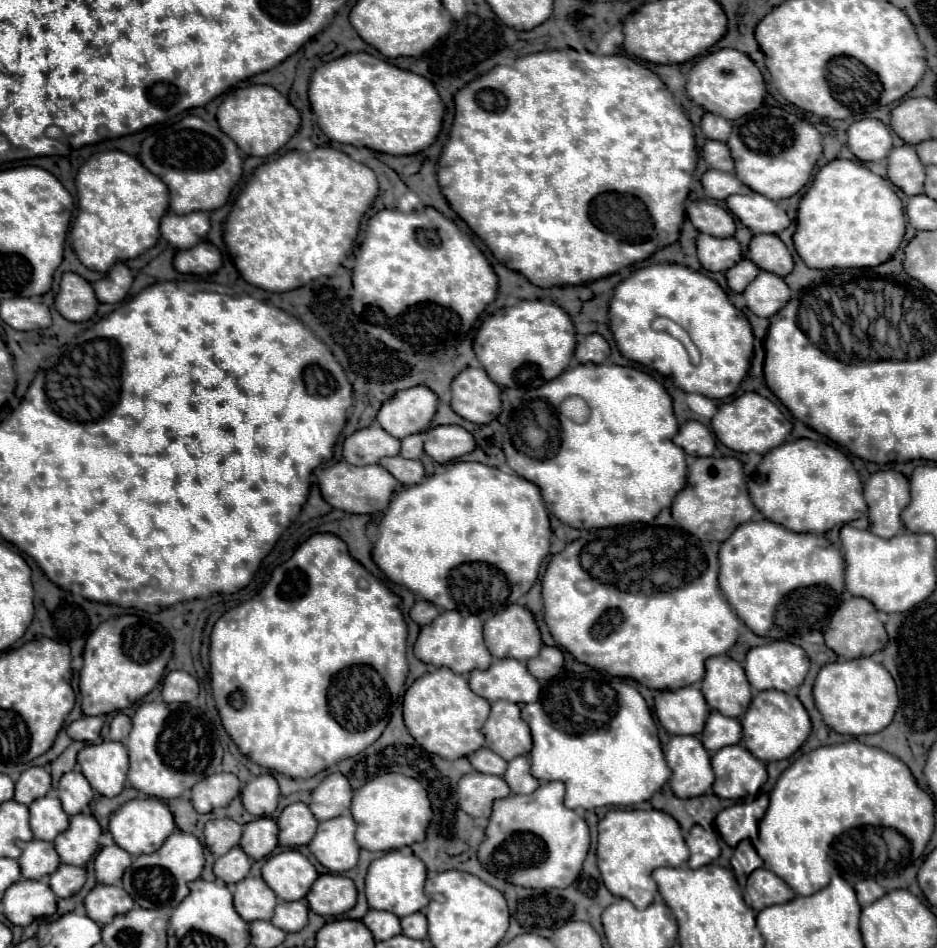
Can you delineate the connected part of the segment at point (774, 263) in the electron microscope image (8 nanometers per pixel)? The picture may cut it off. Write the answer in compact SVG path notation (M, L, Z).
M755 235L749 243L749 259L759 269L785 277L793 269L793 257L787 245L777 235Z

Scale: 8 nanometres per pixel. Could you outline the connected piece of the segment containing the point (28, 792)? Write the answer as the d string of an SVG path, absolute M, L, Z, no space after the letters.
M29 767L21 773L15 785L15 801L29 805L33 799L41 799L51 789L51 773L43 767Z

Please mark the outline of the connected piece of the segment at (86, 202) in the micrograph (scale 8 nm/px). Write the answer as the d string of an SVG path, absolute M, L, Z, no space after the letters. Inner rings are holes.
M123 151L95 153L79 169L75 185L79 203L71 241L85 267L105 273L115 261L139 257L157 243L159 221L169 207L169 189L141 161Z

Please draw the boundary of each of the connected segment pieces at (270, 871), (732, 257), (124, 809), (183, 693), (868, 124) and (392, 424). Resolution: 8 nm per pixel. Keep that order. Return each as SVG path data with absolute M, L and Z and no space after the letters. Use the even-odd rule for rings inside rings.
M283 851L271 855L261 873L281 901L303 899L317 879L317 869L299 851Z
M711 235L697 237L697 255L707 271L727 271L741 261L741 245L735 237L717 239Z
M137 797L127 801L125 805L121 805L117 809L117 813L111 815L109 821L109 831L115 839L115 843L129 851L131 855L143 855L149 851L157 851L157 847L161 847L161 843L165 843L165 839L177 829L173 813L169 811L167 803L161 799L149 799L149 797Z
M171 671L163 681L163 701L165 703L187 703L199 693L199 683L185 671Z
M861 119L849 127L847 145L851 153L861 161L881 161L889 155L893 139L883 121Z
M417 385L387 399L377 413L377 421L389 435L403 439L407 435L425 431L435 411L437 395L429 387Z

